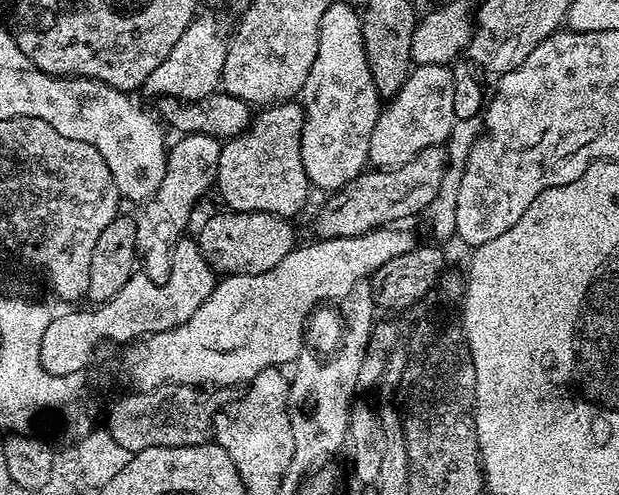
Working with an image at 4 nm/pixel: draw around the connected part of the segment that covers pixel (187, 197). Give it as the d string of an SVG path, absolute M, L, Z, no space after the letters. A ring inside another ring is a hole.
M195 133L181 135L178 143L168 148L165 160L165 172L159 189L153 198L144 204L137 221L137 253L140 266L144 274L151 277L151 281L161 282L171 273L171 253L173 247L186 234L185 226L197 207L197 202L208 191L214 190L219 169L219 153L222 140Z

